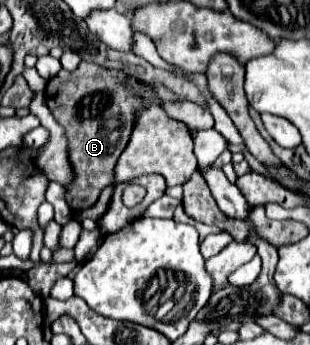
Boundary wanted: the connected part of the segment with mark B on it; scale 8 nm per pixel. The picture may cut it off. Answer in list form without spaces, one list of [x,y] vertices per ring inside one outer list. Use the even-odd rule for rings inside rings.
[[[81,61],[77,71],[61,69],[47,81],[47,107],[65,129],[67,137],[73,181],[65,185],[65,199],[73,215],[93,207],[101,189],[111,183],[113,167],[131,135],[133,113],[141,101],[127,93],[127,89],[123,87],[123,79],[119,77],[125,77],[125,73],[119,69],[103,69],[95,63]]]

